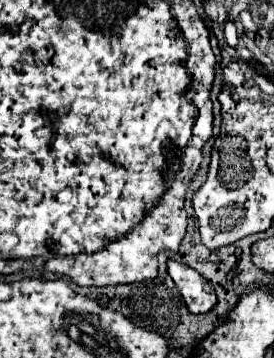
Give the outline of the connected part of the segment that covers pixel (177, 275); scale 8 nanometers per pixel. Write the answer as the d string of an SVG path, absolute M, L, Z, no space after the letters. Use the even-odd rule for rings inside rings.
M169 261L167 271L169 271L171 279L175 281L189 313L195 313L195 315L209 313L215 307L217 297L205 277L201 277L187 265L179 265L177 261Z

